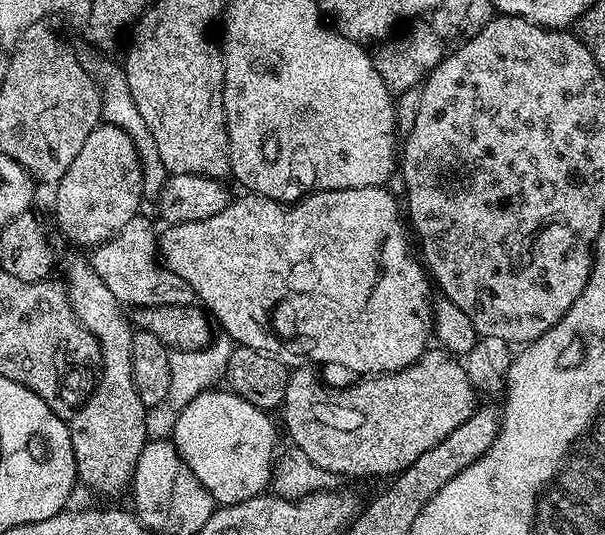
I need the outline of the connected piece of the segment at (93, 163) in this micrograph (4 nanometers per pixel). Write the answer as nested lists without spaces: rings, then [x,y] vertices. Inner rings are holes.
[[[99,123],[88,134],[84,146],[80,146],[80,154],[72,158],[72,166],[56,182],[58,188],[54,192],[54,212],[58,215],[58,228],[70,240],[78,244],[97,246],[112,239],[130,220],[139,215],[138,207],[144,203],[142,195],[142,165],[143,157],[138,156],[138,148],[134,140],[122,128],[114,124]]]

